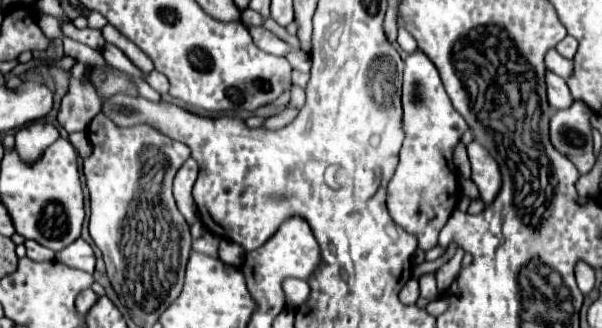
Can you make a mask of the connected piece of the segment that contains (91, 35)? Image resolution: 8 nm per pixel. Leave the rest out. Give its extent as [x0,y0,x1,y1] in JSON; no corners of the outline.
[62,23,106,49]

